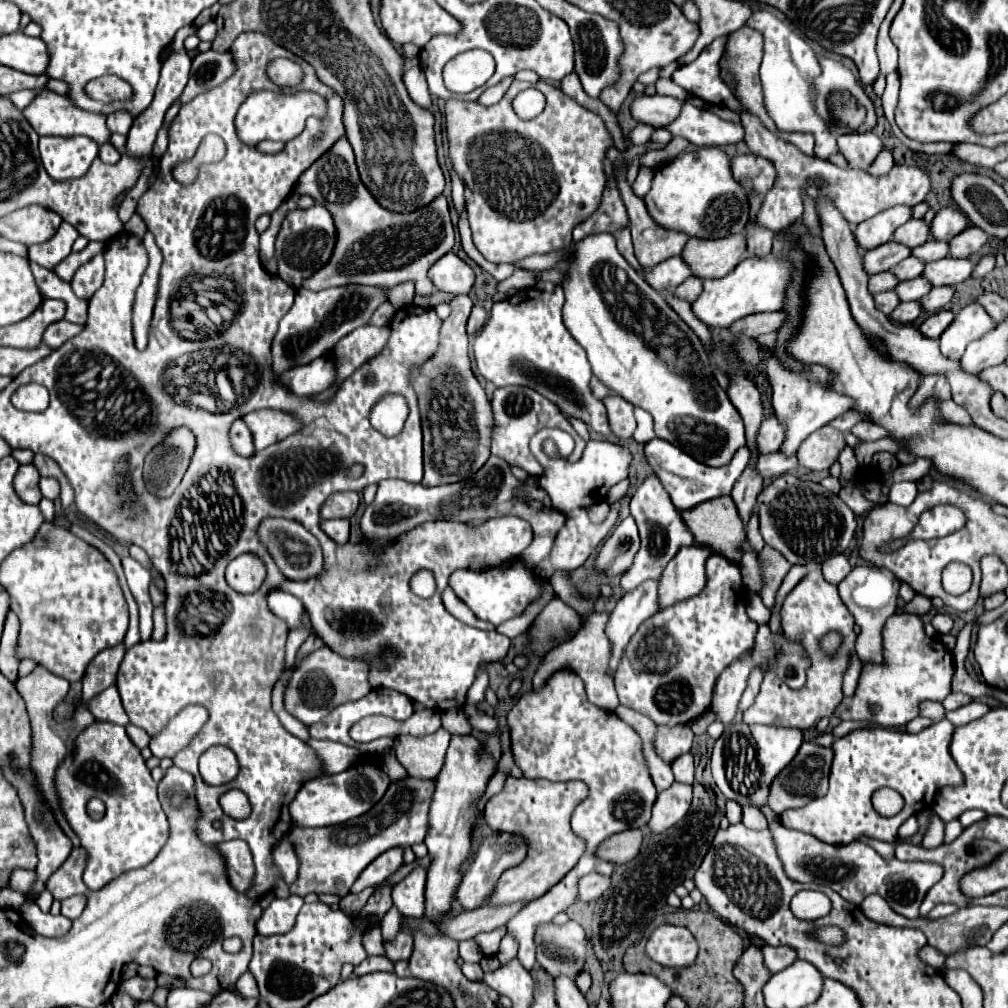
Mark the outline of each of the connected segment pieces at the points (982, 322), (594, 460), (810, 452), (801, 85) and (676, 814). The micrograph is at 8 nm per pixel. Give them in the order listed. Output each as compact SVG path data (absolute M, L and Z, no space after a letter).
M968 304L956 314L954 322L938 338L940 352L950 360L958 360L964 354L968 342L984 336L994 326L994 320L980 304Z
M548 428L540 430L540 434L536 434L536 438L530 440L530 450L536 458L540 458L540 464L544 466L544 474L538 478L538 484L544 488L544 482L546 482L546 492L548 492L554 510L568 512L572 508L588 508L590 504L604 500L608 490L614 484L618 484L628 477L629 465L633 457L625 447L612 444L608 440L590 440L584 448L582 458L578 462L570 464L568 460L564 460L560 456L552 458L552 456L544 454L542 444L546 438L548 438Z
M826 424L802 442L798 448L798 462L808 470L828 470L838 460L844 446L844 434Z
M766 9L754 12L748 20L748 26L764 34L764 58L760 66L760 80L764 86L764 102L768 114L774 118L778 130L812 132L816 138L816 156L826 160L830 154L838 152L838 146L836 138L828 134L828 128L820 118L816 118L814 112L814 96L810 96L810 84L820 74L814 50L790 22Z
M674 782L668 790L660 792L654 808L652 808L652 818L648 822L650 834L662 834L664 830L676 826L680 818L688 812L692 802L692 786Z

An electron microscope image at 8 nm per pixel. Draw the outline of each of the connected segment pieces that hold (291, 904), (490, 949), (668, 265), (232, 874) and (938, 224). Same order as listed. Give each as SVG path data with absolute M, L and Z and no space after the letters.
M290 896L286 900L274 898L272 904L262 912L260 920L256 922L256 932L260 936L274 936L274 934L286 934L302 908L304 900L300 896Z
M502 926L494 929L494 932L482 932L474 940L478 942L478 946L480 946L480 950L482 950L484 956L496 956L500 942L506 933L506 927Z
M674 256L674 258L668 258L668 260L660 262L658 266L654 266L650 270L650 274L646 272L644 278L648 280L648 284L652 284L652 288L664 290L664 288L680 286L690 276L692 276L692 270L684 262L684 258L682 256Z
M228 840L216 844L214 848L226 862L226 876L232 888L236 888L238 892L246 892L254 876L254 862L248 844L244 840Z
M942 208L932 220L932 236L938 240L952 240L966 228L968 228L966 214L954 208Z

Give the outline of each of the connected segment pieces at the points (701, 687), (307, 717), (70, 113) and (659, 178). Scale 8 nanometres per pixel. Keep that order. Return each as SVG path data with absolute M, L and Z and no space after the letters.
M710 554L706 574L708 584L698 596L656 612L638 628L616 672L620 704L658 724L688 724L704 714L720 672L750 654L756 642L758 624L746 614L748 590L742 584L740 568L724 556Z
M322 646L312 654L308 654L296 668L290 686L286 690L286 710L306 726L312 726L322 718L326 718L336 706L364 698L372 690L368 674L370 668L366 662L356 658L344 658L334 650L330 650L328 646Z
M42 90L36 100L30 102L28 108L24 108L24 116L28 118L28 122L32 122L32 128L40 134L40 136L64 136L64 138L72 138L72 136L88 136L92 138L96 144L104 144L110 140L110 132L106 128L106 116L102 114L90 114L84 112L76 106L70 104L70 100L66 96L60 96L56 92L50 90Z
M698 148L660 166L652 190L644 196L650 216L668 230L682 230L698 238L724 238L742 232L748 222L746 190L734 180L730 156L720 148Z

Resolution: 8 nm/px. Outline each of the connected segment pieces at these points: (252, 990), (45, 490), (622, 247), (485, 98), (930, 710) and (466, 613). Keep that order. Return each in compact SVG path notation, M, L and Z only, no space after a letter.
M244 972L240 976L240 980L236 982L236 990L240 996L246 996L246 998L258 998L258 986L256 986L256 980L250 972Z
M44 476L44 478L40 480L40 492L42 492L44 498L54 500L54 498L60 494L60 484L58 484L58 480Z
M622 230L622 232L614 232L614 236L616 236L616 244L618 244L618 250L620 250L620 254L630 262L630 266L634 268L634 270L638 270L640 274L644 274L646 272L646 268L642 268L640 264L638 264L638 260L636 260L636 256L634 256L634 250L632 250L632 240L630 240L630 230Z
M504 78L500 84L496 84L496 86L492 86L492 88L488 88L480 98L478 98L478 102L482 104L482 106L492 106L492 104L498 104L500 100L502 100L502 96L504 96L504 92L508 90L508 86L512 84L512 80L514 78Z
M924 700L920 702L920 714L926 716L926 718L932 718L932 720L938 720L938 718L944 718L946 710L942 708L940 702L932 702L932 700Z
M450 586L442 592L442 602L444 602L446 610L452 612L454 618L458 618L460 622L470 624L470 626L474 626L474 628L482 628L482 630L492 630L492 628L494 628L490 622L478 620L478 618L474 616L474 612L472 612L472 610L470 610L470 608L468 608L468 606L454 594L454 592L452 592Z

